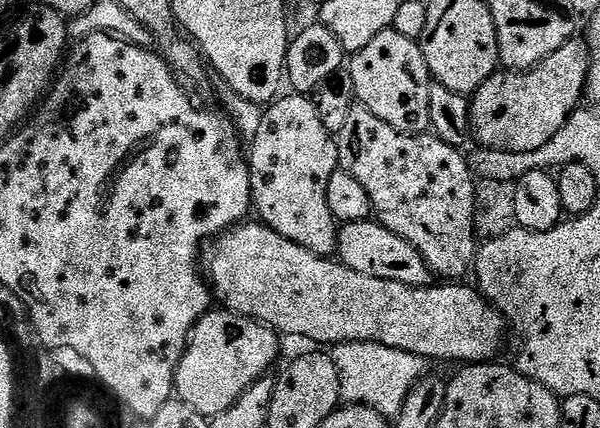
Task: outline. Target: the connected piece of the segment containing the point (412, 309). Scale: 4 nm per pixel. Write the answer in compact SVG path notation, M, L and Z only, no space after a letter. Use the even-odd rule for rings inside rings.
M246 220L231 230L226 230L212 243L213 255L209 258L209 270L207 266L207 281L222 307L231 310L235 314L241 314L244 318L253 318L257 322L264 322L271 329L276 330L278 335L294 334L297 338L306 338L309 342L329 342L328 344L340 344L343 342L378 342L387 348L395 348L403 352L417 354L420 358L432 360L438 358L441 362L459 362L458 364L476 364L496 359L497 353L501 350L501 345L507 338L507 323L505 317L486 300L480 289L472 285L461 286L465 284L430 284L427 286L408 286L399 284L395 280L383 280L375 276L363 276L363 272L355 272L351 268L344 266L341 261L334 260L329 256L322 256L279 236L271 227L262 224L257 220Z

